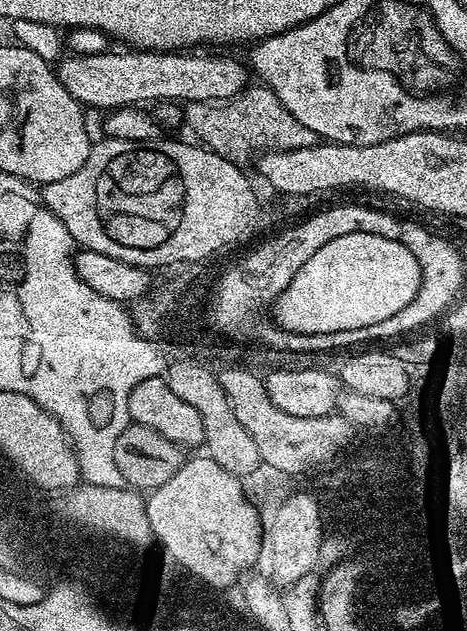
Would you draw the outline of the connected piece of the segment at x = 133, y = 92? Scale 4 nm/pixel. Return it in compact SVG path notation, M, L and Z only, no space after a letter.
M109 49L93 55L65 54L65 59L55 64L58 81L66 93L74 97L85 108L135 107L158 103L220 103L223 99L233 99L239 91L250 83L250 71L243 62L227 59L224 55L196 55L200 53L181 53L179 51L146 51L143 49Z

